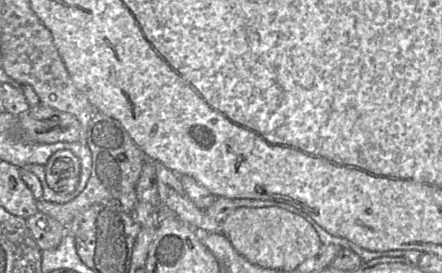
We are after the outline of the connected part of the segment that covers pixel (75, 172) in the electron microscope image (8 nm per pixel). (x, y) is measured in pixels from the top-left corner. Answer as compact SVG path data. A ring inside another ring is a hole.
M69 150L51 155L45 165L46 182L57 193L72 193L79 182L80 162Z

